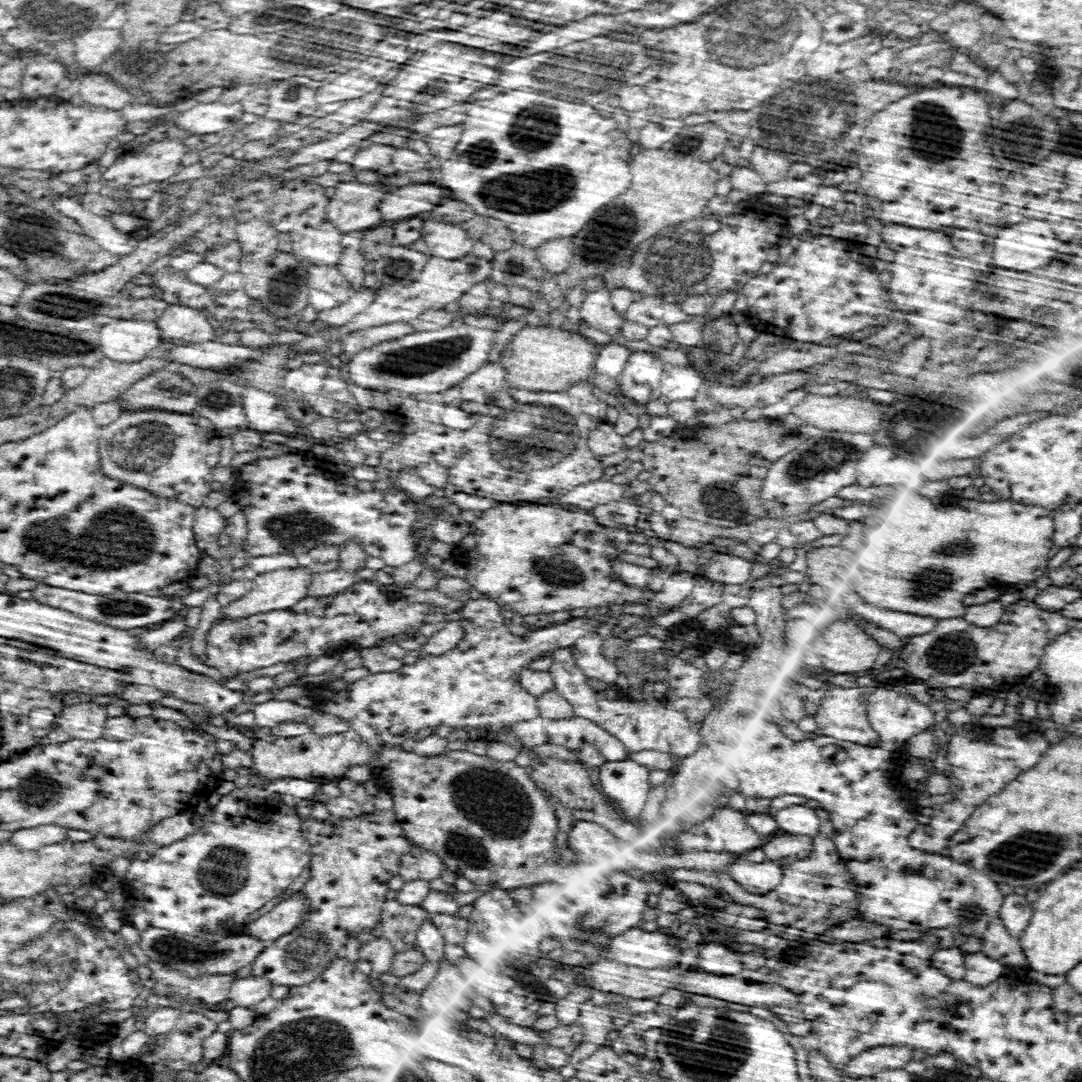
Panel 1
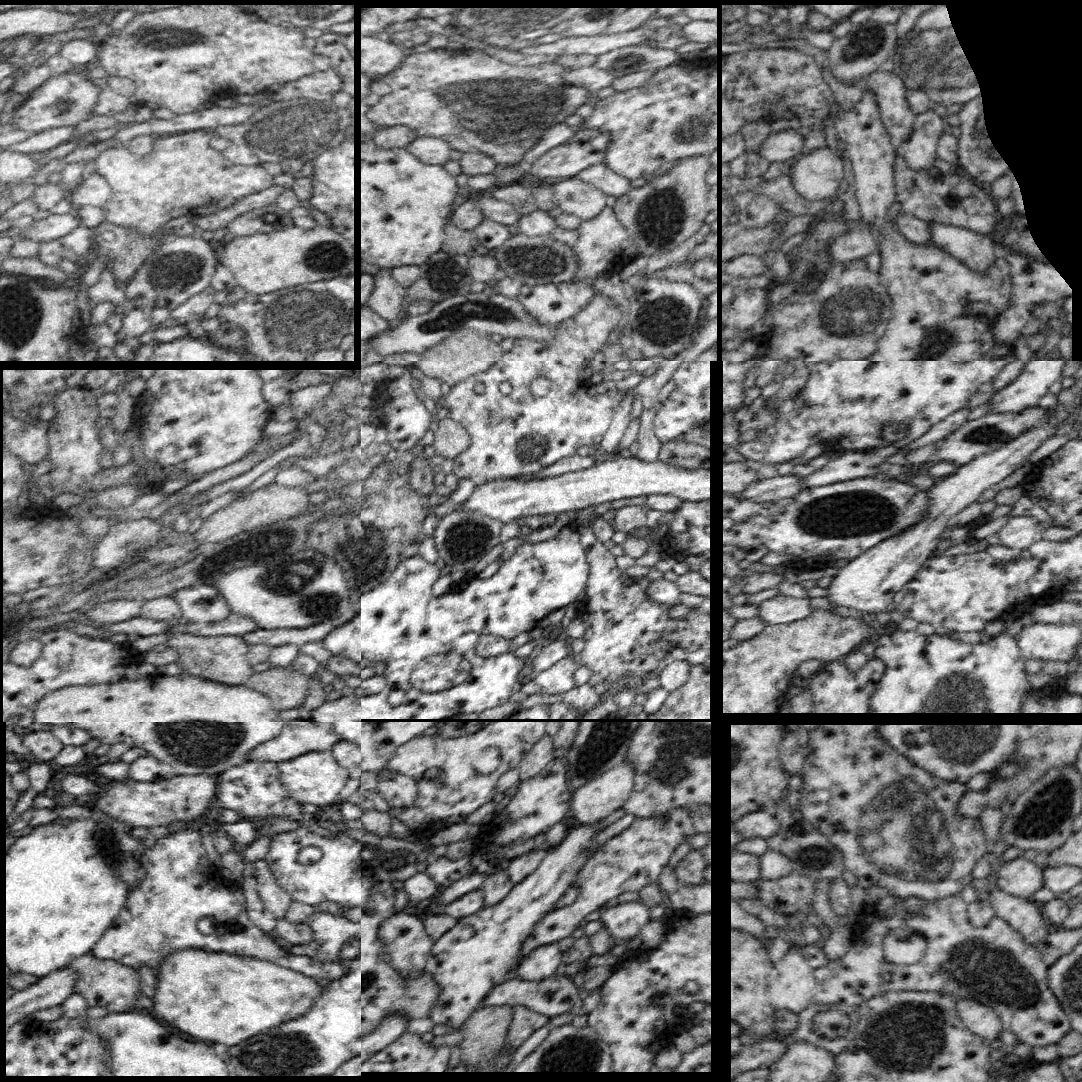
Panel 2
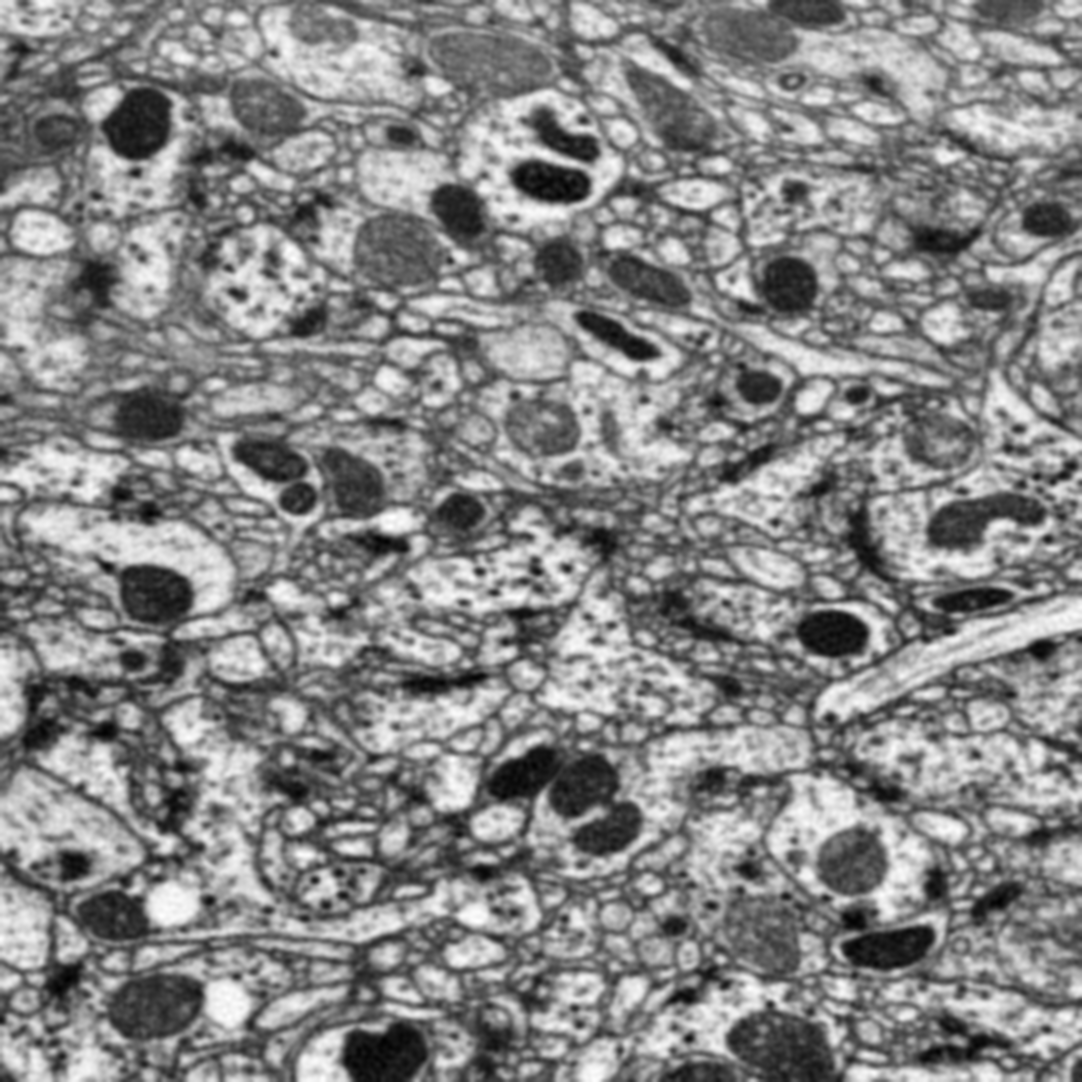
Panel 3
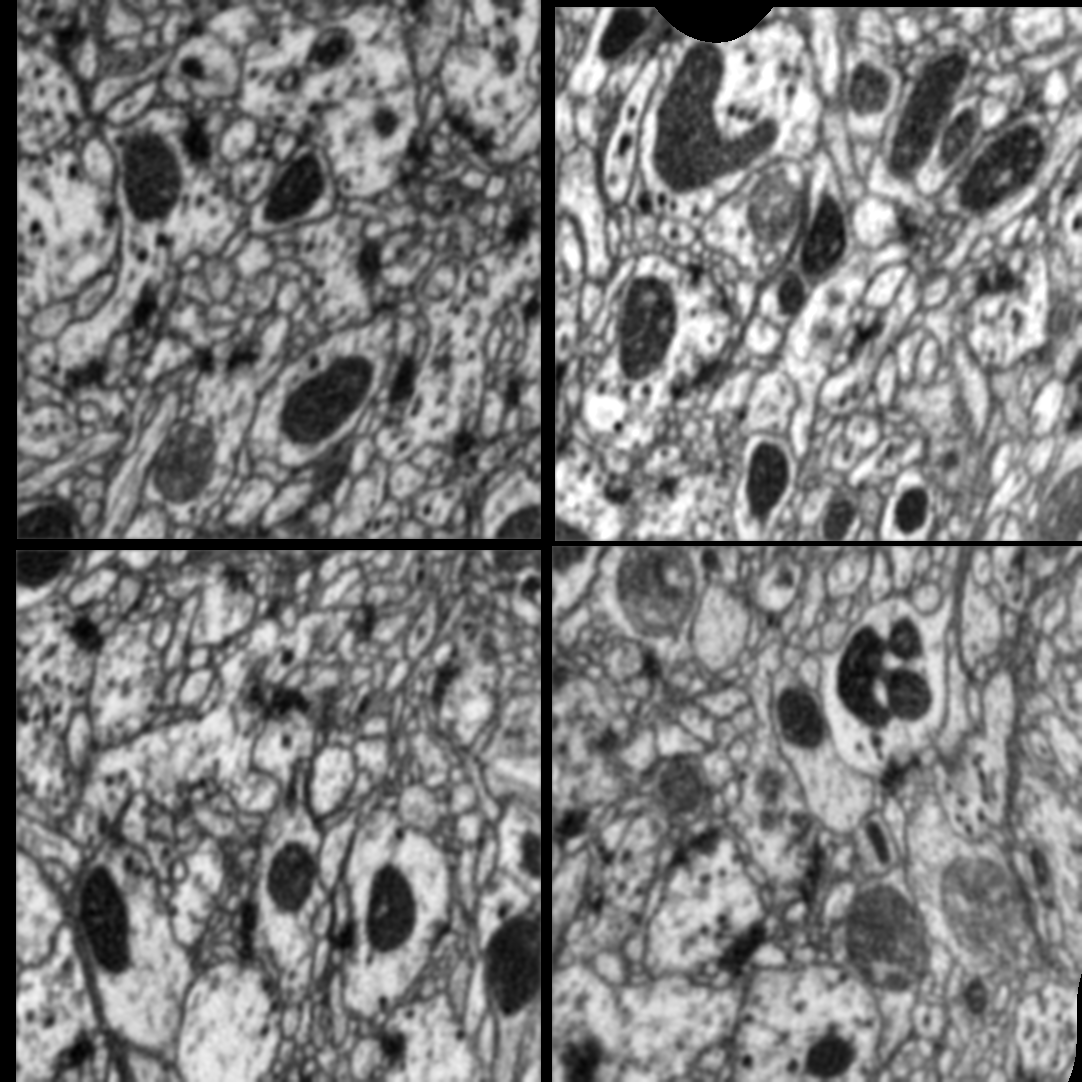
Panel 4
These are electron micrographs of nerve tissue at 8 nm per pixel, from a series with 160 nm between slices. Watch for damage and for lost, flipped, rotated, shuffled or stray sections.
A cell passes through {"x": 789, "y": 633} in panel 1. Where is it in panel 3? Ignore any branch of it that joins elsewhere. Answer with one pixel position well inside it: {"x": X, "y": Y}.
{"x": 275, "y": 639}

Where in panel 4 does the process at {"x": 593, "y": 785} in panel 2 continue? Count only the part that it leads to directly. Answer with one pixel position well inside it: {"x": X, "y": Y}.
{"x": 252, "y": 497}

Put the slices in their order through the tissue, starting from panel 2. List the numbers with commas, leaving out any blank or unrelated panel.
2, 3, 1, 4

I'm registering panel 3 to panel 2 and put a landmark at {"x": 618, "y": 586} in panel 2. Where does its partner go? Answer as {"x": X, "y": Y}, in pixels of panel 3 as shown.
{"x": 613, "y": 619}

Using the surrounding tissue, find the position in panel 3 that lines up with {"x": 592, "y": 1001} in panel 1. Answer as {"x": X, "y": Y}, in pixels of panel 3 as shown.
{"x": 495, "y": 1008}

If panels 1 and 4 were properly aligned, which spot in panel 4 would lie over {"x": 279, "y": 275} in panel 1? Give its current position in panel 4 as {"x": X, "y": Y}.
{"x": 882, "y": 407}

